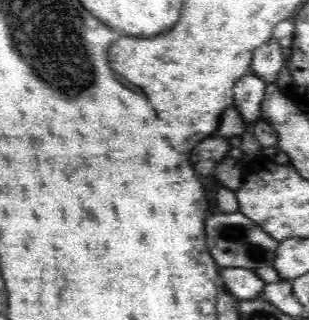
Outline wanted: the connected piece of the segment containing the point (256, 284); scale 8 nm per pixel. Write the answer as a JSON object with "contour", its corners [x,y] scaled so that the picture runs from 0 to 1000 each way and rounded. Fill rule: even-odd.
{"contour":[[[725,838],[709,853],[722,863],[725,900],[780,941],[835,938],[861,881],[825,847],[799,838]]]}

